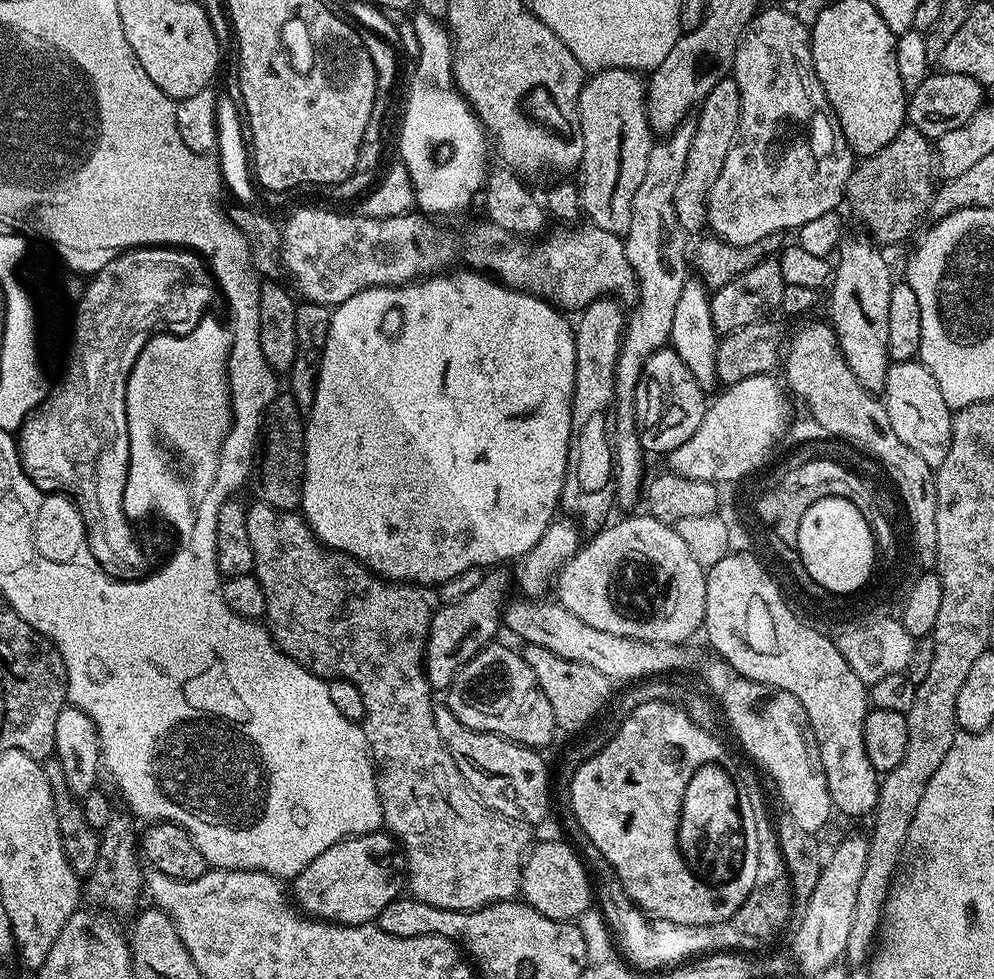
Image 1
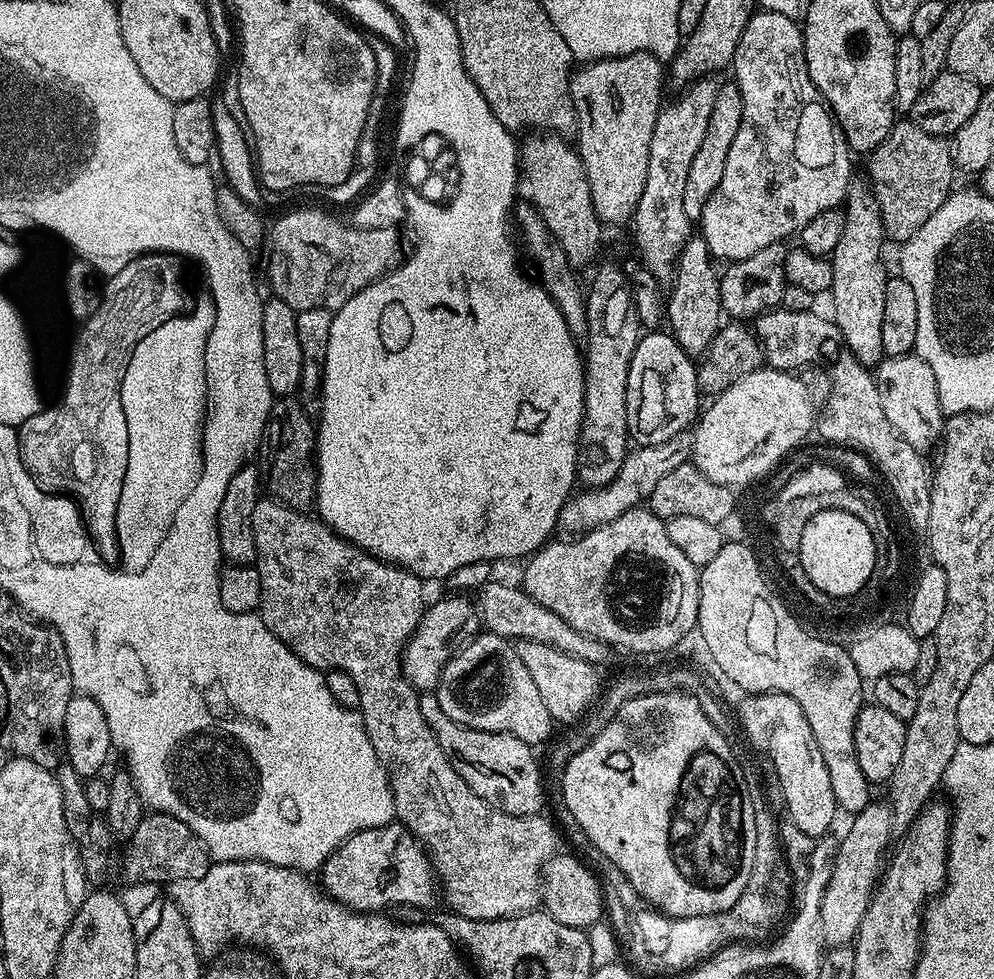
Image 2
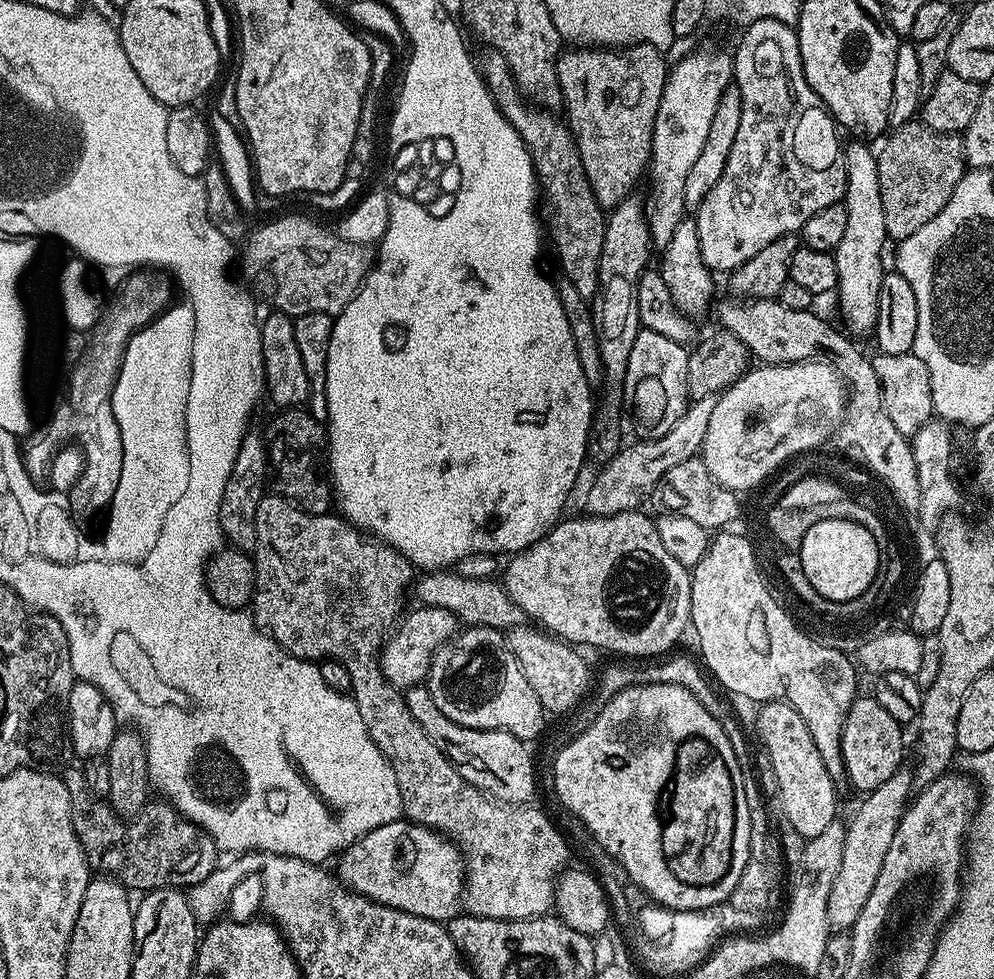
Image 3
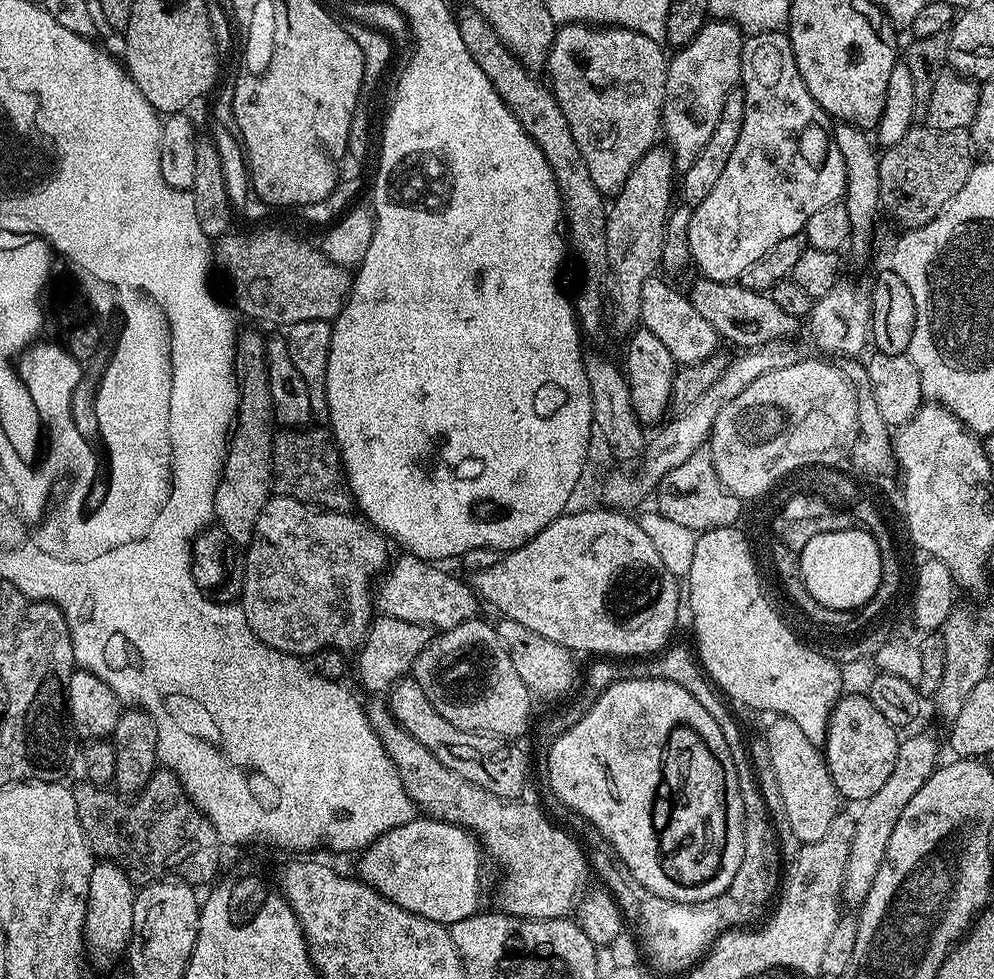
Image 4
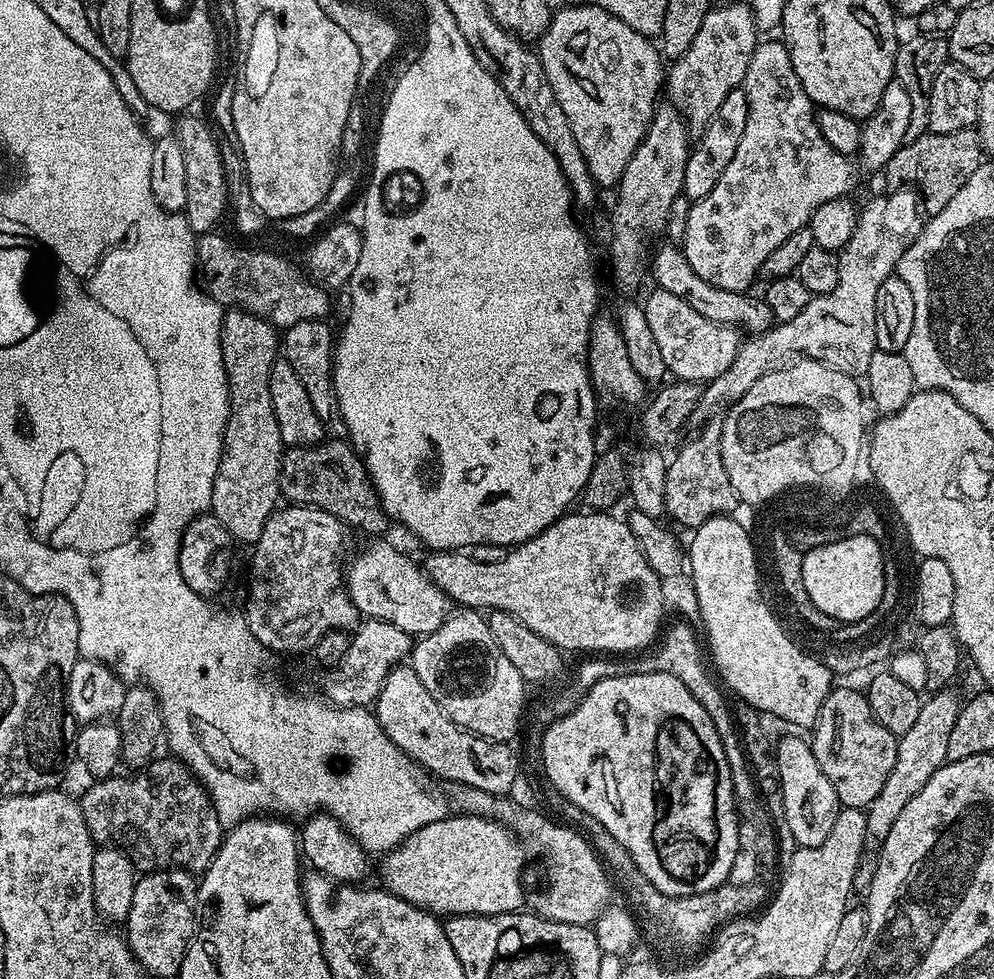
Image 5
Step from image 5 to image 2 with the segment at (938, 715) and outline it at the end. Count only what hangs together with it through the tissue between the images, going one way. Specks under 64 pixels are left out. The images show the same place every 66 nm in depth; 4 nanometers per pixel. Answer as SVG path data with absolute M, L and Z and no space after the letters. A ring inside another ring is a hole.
M870 802L851 817L852 825L845 830L844 837L839 837L836 845L830 882L826 882L820 903L820 934L825 945L852 944L857 930L862 926L868 903L872 901L874 887L882 870L880 858L888 846L888 838L894 834L892 809L887 803L876 803Z

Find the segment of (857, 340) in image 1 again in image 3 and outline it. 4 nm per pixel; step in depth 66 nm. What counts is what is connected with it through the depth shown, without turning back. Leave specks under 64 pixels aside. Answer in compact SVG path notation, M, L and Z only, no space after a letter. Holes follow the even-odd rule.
M860 138L849 139L849 144L842 152L842 168L845 176L842 202L846 206L846 231L842 242L838 242L836 265L838 266L838 282L835 295L840 296L840 312L844 315L843 327L853 337L864 336L873 331L878 318L878 294L882 286L882 278L886 265L880 255L884 252L884 244L889 243L886 230L886 214L882 214L882 186L878 186L878 162L876 152L871 143Z

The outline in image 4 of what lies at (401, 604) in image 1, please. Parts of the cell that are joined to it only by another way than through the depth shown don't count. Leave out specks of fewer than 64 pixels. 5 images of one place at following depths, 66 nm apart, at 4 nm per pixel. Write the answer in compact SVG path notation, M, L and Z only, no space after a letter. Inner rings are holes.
M279 494L269 496L266 506L262 506L262 514L258 514L258 522L254 526L254 538L246 545L246 555L242 560L242 575L244 577L242 607L246 614L246 622L250 622L250 630L254 630L254 634L258 638L262 638L262 642L266 642L266 646L274 646L278 650L289 652L292 656L301 658L311 658L323 648L339 648L345 654L351 653L351 648L352 651L359 649L368 636L368 630L374 619L374 581L390 564L388 544L390 545L389 537L385 536L379 528L373 528L367 520L359 515L347 512L326 512L312 507L311 504L298 502L289 496ZM376 698L371 705L367 705L368 721L373 730L378 734L384 749L394 762L402 782L406 786L408 797L413 805L420 808L425 817L434 820L445 820L451 824L457 824L460 828L475 834L489 857L492 856L504 867L504 881L500 884L499 911L510 916L522 916L525 920L559 920L568 918L577 911L578 905L589 887L588 876L590 869L584 855L584 849L563 827L555 828L553 821L549 819L543 807L532 804L523 804L520 798L505 798L495 796L486 790L482 790L476 784L471 784L466 778L462 778L454 770L442 766L422 742L418 742L407 732L402 725L392 716L392 709L383 699Z

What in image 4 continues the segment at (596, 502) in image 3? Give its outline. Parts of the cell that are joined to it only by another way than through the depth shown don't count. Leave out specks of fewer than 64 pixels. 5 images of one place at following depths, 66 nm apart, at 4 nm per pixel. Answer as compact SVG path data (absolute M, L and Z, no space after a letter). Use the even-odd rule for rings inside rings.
M774 339L764 342L760 348L744 350L736 354L740 356L733 355L728 361L726 370L718 378L718 382L714 382L714 386L710 386L710 390L706 390L706 394L702 394L702 398L698 398L694 406L675 413L671 417L673 420L669 419L659 429L661 432L653 440L651 437L647 441L646 451L642 457L644 469L637 476L632 472L612 472L605 478L603 503L616 510L632 510L628 508L642 503L647 496L649 499L650 493L667 472L674 470L674 466L682 466L682 462L686 462L690 454L694 454L709 443L712 427L722 406L734 402L734 398L738 398L738 394L742 394L742 390L746 390L750 382L762 378L762 374L770 374L770 370L782 370L782 366L796 363L798 353L792 343L791 339Z

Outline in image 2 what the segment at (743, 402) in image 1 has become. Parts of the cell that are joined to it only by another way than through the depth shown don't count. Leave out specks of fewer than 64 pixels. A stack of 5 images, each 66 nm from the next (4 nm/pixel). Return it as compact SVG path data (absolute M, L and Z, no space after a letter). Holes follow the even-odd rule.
M765 366L738 378L728 389L711 401L712 405L701 411L691 433L691 463L695 464L710 482L729 486L748 484L759 476L764 476L772 467L775 469L795 449L809 439L808 431L815 429L818 423L818 402L812 388L803 380L802 375L793 372L780 372L776 368Z

